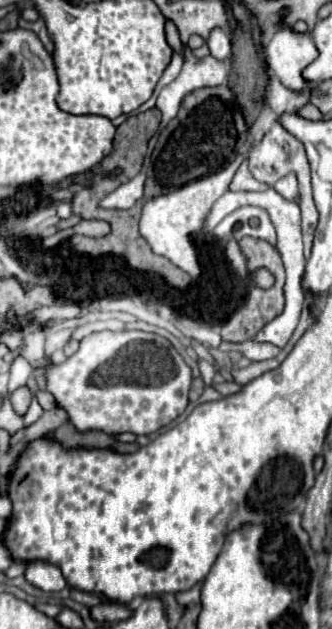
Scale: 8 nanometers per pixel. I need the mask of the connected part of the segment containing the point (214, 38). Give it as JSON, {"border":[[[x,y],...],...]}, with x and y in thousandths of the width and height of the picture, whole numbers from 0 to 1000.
{"border":[[[648,45],[636,51],[623,70],[630,70],[630,79],[636,79],[642,92],[684,95],[696,89],[696,57],[690,57],[690,51],[678,51],[666,45]]]}

